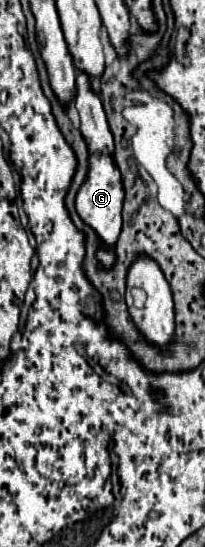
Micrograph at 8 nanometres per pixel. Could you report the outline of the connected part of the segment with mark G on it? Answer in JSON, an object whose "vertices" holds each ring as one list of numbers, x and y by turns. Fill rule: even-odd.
{"vertices":[[78,70,76,74,76,98,74,104,78,108,80,114,80,132,84,136,84,140,88,142,88,150,90,150,90,170,88,170,88,178,82,184,78,196,76,196,76,212,80,214,80,218,92,226,96,230,96,234,100,236,102,242,114,246,120,228,122,228,122,200,124,200,124,188,122,188,122,178,120,172,114,164,112,152,114,152,114,142,112,142,112,132,108,128,106,122,106,114,102,110,102,102,100,96,96,94,96,90,92,90,92,82,90,76,82,70]]}

